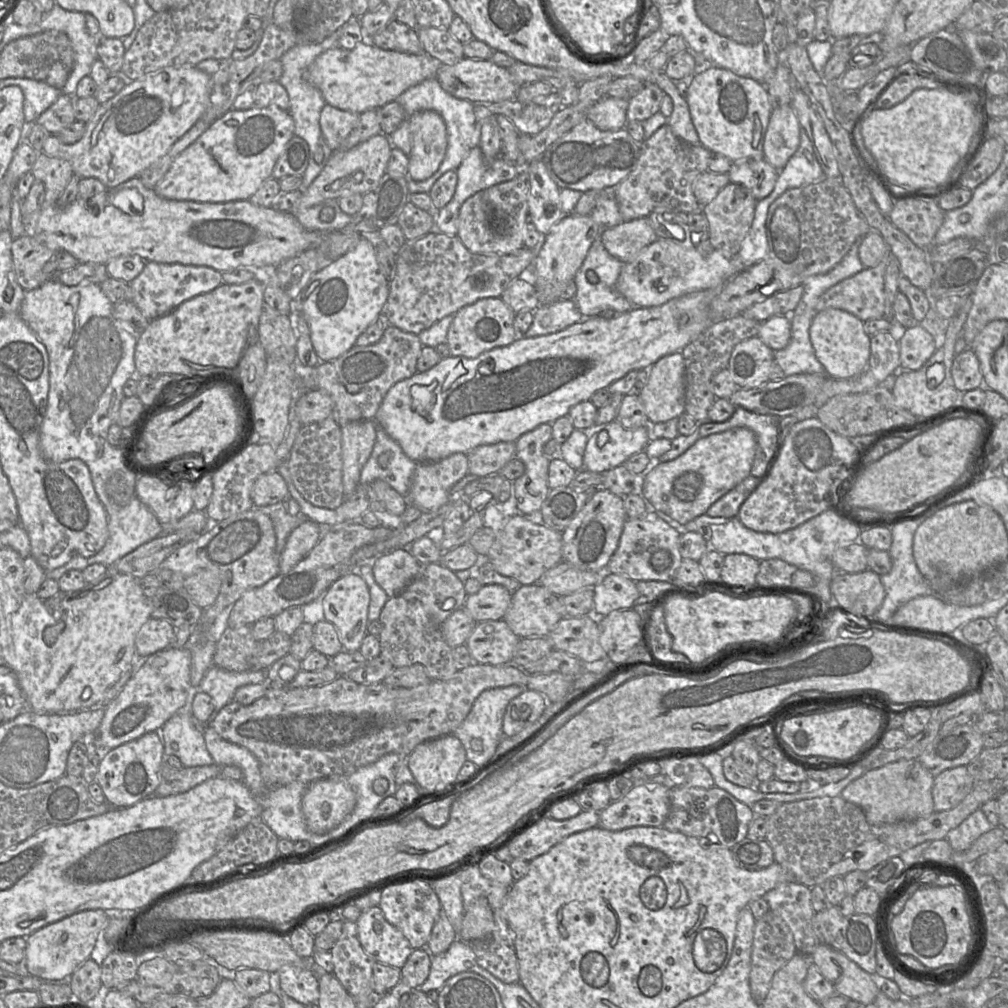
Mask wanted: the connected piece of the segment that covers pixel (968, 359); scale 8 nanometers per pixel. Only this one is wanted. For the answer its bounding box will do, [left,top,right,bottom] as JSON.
[951,348,984,392]

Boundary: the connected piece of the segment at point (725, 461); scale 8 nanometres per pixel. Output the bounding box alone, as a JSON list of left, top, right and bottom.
[642,427,756,525]

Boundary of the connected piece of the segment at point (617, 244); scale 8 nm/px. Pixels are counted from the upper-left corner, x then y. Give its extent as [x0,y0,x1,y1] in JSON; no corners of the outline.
[601,217,658,264]

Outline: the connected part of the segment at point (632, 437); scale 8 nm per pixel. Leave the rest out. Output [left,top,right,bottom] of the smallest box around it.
[583,421,651,473]

